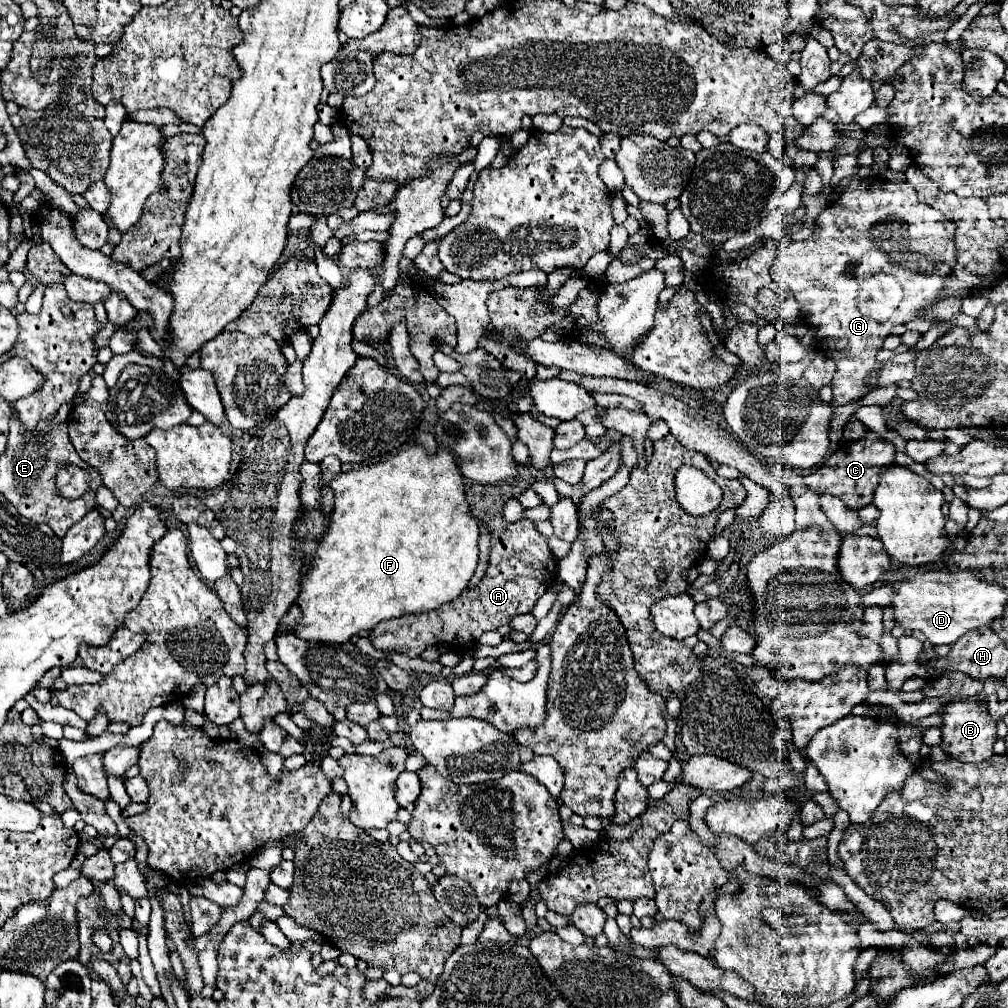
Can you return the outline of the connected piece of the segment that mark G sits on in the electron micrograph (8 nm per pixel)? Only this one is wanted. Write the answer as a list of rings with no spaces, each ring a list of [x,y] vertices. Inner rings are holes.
[[[880,179],[864,181],[864,185],[854,191],[840,193],[840,197],[818,215],[816,223],[818,229],[812,231],[808,239],[778,247],[770,273],[774,281],[786,281],[794,293],[802,311],[802,323],[814,333],[814,349],[834,359],[836,373],[830,387],[834,391],[832,407],[838,407],[860,401],[872,391],[868,379],[882,367],[876,353],[892,329],[906,325],[916,319],[920,311],[928,311],[938,303],[944,283],[956,265],[956,227],[938,209],[918,201],[910,183]]]

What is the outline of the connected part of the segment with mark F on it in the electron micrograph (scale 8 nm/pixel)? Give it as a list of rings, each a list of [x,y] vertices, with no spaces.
[[[412,444],[408,448],[401,450],[396,455],[374,463],[374,465],[366,465],[360,469],[352,469],[342,473],[338,479],[330,481],[330,487],[336,493],[334,499],[334,513],[330,517],[330,527],[326,531],[326,537],[322,539],[312,569],[308,569],[308,573],[300,579],[300,593],[296,603],[302,609],[302,619],[300,625],[294,627],[294,633],[300,639],[306,641],[322,641],[322,643],[346,643],[350,641],[352,635],[360,633],[360,631],[372,631],[380,621],[386,619],[396,619],[402,615],[410,615],[410,613],[428,613],[432,609],[438,609],[440,605],[456,599],[468,585],[476,565],[478,565],[478,537],[480,537],[480,529],[478,529],[478,521],[472,515],[470,509],[470,501],[466,499],[466,491],[464,491],[464,475],[460,473],[452,453],[446,447],[438,447],[434,455],[426,453],[426,447],[422,445]]]

